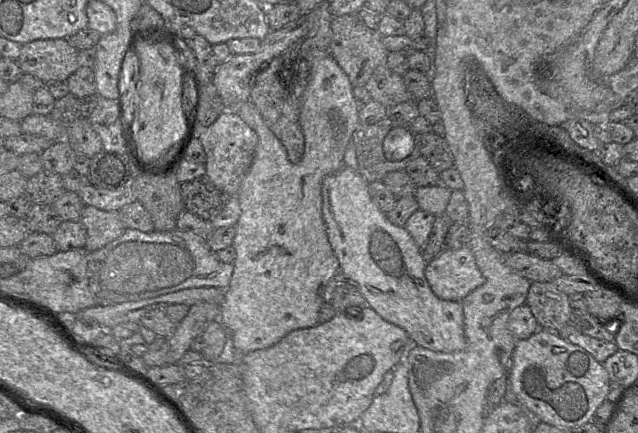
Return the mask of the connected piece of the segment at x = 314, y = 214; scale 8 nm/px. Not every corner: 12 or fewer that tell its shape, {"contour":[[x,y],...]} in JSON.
{"contour":[[330,52],[295,62],[300,162],[258,135],[220,321],[239,355],[319,324],[340,264],[322,181],[359,122]]}

